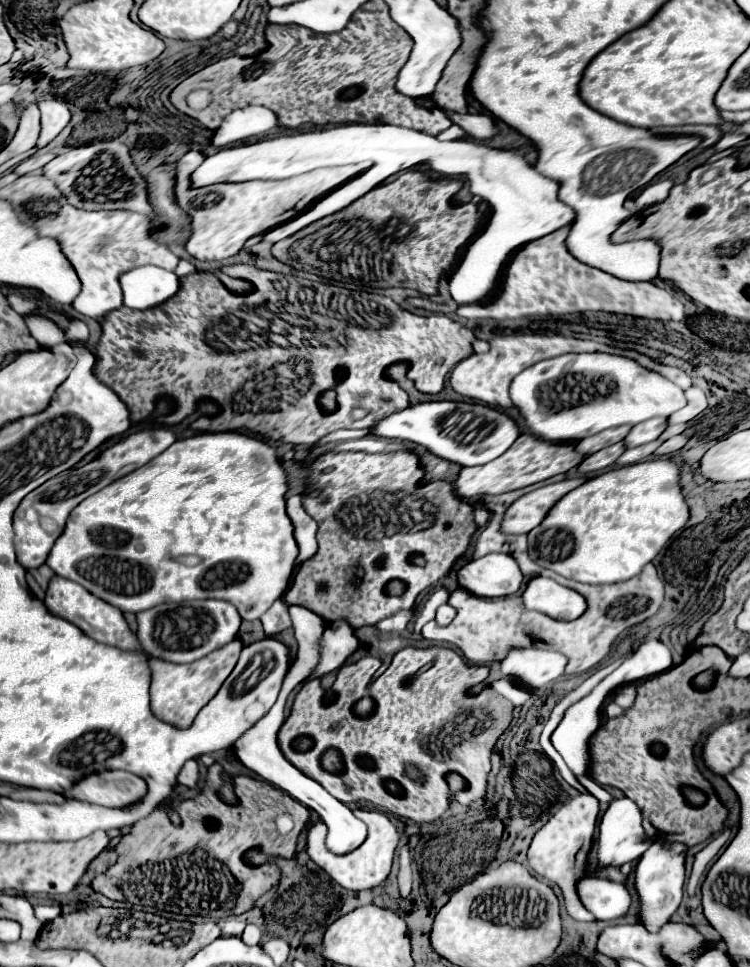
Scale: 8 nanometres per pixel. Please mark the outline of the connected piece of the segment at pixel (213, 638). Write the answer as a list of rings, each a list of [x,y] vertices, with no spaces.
[[[207,599],[207,601],[163,603],[151,607],[147,611],[137,613],[137,623],[139,623],[137,637],[149,655],[173,663],[191,663],[233,641],[239,633],[241,617],[231,603],[219,599]]]

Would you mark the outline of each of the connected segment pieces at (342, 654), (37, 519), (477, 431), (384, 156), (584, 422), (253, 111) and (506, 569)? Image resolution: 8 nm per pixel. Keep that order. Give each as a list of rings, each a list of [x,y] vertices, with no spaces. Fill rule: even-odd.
[[[342,620],[342,625],[327,625],[321,642],[321,661],[314,671],[314,678],[338,669],[359,647],[355,630]]]
[[[141,429],[141,431],[131,433],[131,435],[123,437],[121,441],[113,443],[105,451],[101,451],[99,457],[95,457],[91,463],[87,463],[79,469],[65,471],[65,473],[57,475],[55,479],[45,481],[35,491],[31,491],[21,501],[21,505],[15,509],[15,515],[13,515],[15,551],[17,551],[17,559],[21,561],[21,565],[27,567],[27,569],[43,565],[49,551],[51,551],[51,547],[53,547],[53,543],[63,533],[63,527],[65,527],[65,521],[67,521],[69,513],[83,499],[87,499],[89,495],[97,493],[103,487],[111,485],[113,481],[125,477],[127,473],[143,467],[153,457],[163,453],[173,441],[175,441],[175,435],[169,429]]]
[[[423,401],[423,403],[415,403],[409,405],[405,409],[399,409],[387,417],[383,417],[381,421],[377,421],[373,427],[369,427],[371,435],[377,437],[387,437],[387,439],[403,439],[403,441],[411,441],[417,443],[425,449],[429,449],[433,455],[459,463],[459,465],[485,465],[493,459],[497,459],[499,455],[503,455],[519,437],[519,429],[515,425],[515,421],[511,417],[507,417],[505,413],[493,409],[493,407],[485,407],[481,403],[457,403],[457,401]],[[461,407],[469,407],[469,431],[463,429],[449,429],[445,431],[443,419],[447,415],[451,415],[453,411],[461,413]]]
[[[351,123],[221,149],[219,153],[203,161],[203,165],[193,173],[191,181],[195,187],[201,187],[251,179],[289,179],[295,175],[309,173],[313,169],[339,167],[361,161],[385,161],[397,173],[411,167],[427,165],[431,171],[439,171],[443,175],[465,175],[469,177],[471,193],[479,195],[491,205],[495,213],[491,213],[489,225],[467,247],[461,265],[449,281],[449,291],[457,305],[473,305],[483,301],[493,291],[499,271],[509,253],[529,241],[535,241],[537,237],[545,237],[563,227],[569,227],[575,221],[573,209],[557,199],[557,183],[537,173],[517,151],[499,151],[487,145],[471,143],[467,139],[437,141],[433,135],[383,123]]]
[[[567,353],[553,359],[539,361],[525,371],[521,371],[511,383],[511,401],[519,407],[529,431],[545,441],[581,441],[583,437],[595,435],[599,431],[619,427],[619,425],[637,425],[651,417],[669,417],[677,409],[685,407],[683,389],[675,383],[663,379],[659,373],[641,367],[637,361],[607,353]]]
[[[243,107],[225,117],[215,131],[211,143],[215,147],[229,147],[233,143],[259,137],[277,127],[277,115],[265,107]]]
[[[491,553],[491,555],[479,557],[479,559],[471,559],[459,571],[459,585],[469,589],[471,593],[475,593],[479,597],[513,595],[513,593],[517,593],[521,589],[521,583],[523,583],[521,569],[515,565],[515,559],[511,555],[505,555],[505,553]]]

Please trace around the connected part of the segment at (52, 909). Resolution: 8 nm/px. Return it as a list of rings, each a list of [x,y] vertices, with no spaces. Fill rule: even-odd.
[[[43,905],[43,907],[35,907],[35,917],[41,921],[41,923],[49,923],[53,921],[55,917],[61,915],[61,907],[59,905]]]

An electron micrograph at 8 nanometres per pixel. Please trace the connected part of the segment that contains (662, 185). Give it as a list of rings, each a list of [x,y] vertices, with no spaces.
[[[665,179],[665,181],[657,181],[657,183],[651,183],[647,185],[641,195],[635,199],[635,205],[639,211],[643,211],[643,207],[649,207],[649,205],[655,205],[655,203],[661,203],[667,199],[669,191],[673,189],[675,181],[673,179]]]

